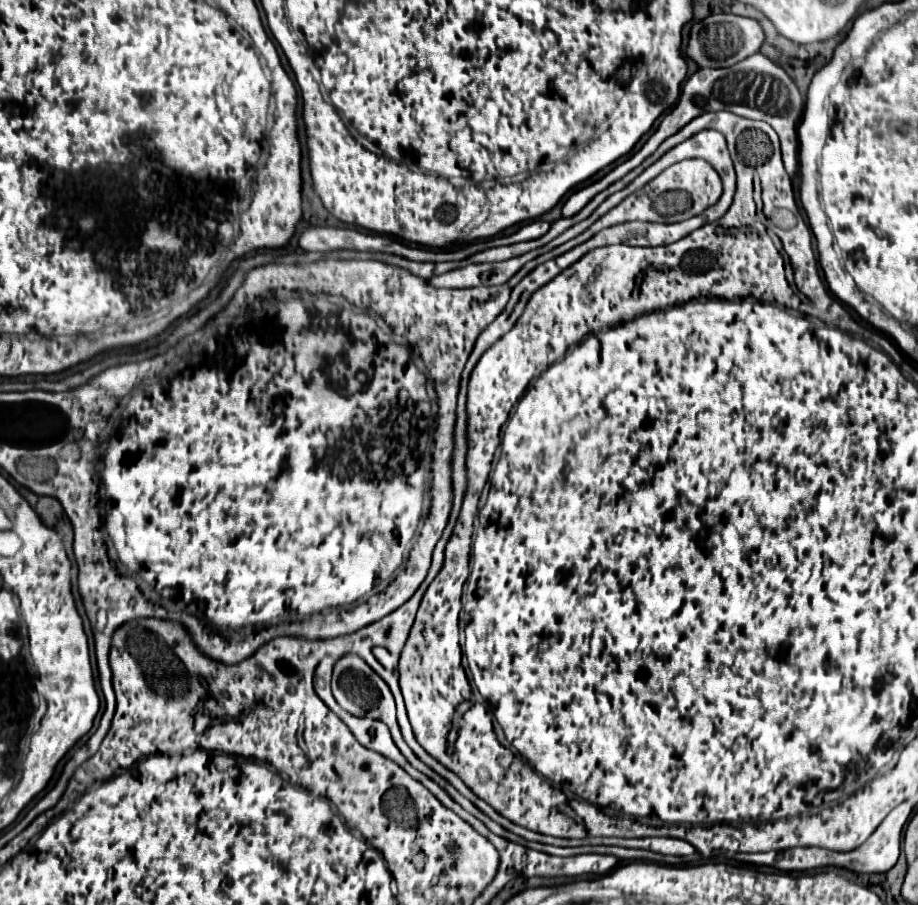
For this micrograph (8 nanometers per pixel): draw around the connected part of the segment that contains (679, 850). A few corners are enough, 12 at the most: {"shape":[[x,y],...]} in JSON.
{"shape":[[604,838],[608,846],[642,848],[670,856],[694,854],[678,838]]}

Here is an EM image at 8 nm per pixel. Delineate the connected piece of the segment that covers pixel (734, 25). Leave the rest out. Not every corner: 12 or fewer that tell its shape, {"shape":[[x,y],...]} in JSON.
{"shape":[[712,14],[692,24],[684,52],[700,68],[756,54],[756,20]]}

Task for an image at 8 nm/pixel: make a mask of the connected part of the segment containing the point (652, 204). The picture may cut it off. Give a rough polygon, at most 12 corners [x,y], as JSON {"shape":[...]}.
{"shape":[[682,160],[596,220],[572,246],[630,220],[682,222],[722,194],[706,160]]}

